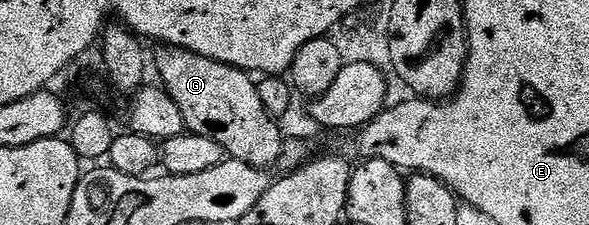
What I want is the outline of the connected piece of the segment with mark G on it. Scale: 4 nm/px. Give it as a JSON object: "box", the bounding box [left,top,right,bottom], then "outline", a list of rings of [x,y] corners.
{"box":[152,46,284,170],"outline":[[[162,46],[157,50],[159,52],[155,56],[153,53],[152,60],[158,63],[161,87],[165,88],[172,102],[180,106],[187,133],[212,138],[229,159],[250,164],[253,168],[270,170],[277,165],[282,156],[284,135],[278,129],[279,121],[264,110],[264,102],[260,102],[258,85],[251,73],[231,64],[209,60],[187,48]]]}

